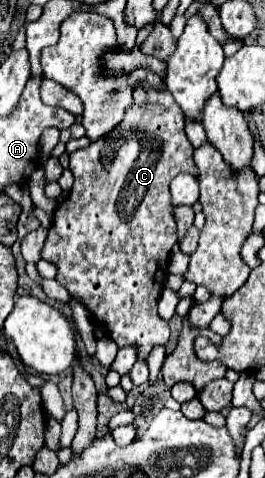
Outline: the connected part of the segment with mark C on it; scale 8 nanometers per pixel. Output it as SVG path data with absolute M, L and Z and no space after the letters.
M152 86L134 90L134 104L126 110L124 120L98 142L70 154L74 186L70 196L56 208L42 250L42 258L58 266L56 280L90 308L94 322L110 330L110 338L120 348L136 344L140 348L138 358L142 360L146 360L156 344L166 344L170 338L168 322L164 322L156 312L156 302L168 276L170 250L178 242L170 202L170 182L180 172L198 178L192 154L194 146L184 132L182 108L174 102L172 94Z

